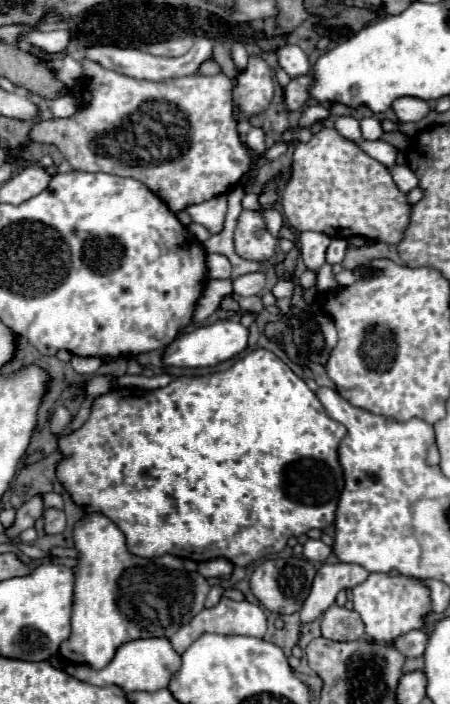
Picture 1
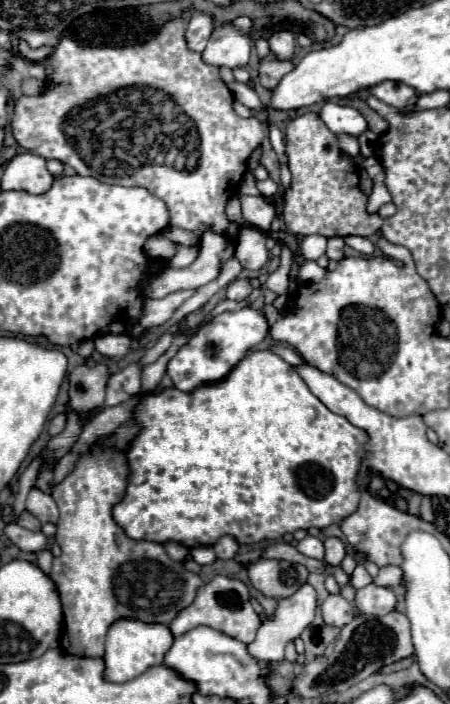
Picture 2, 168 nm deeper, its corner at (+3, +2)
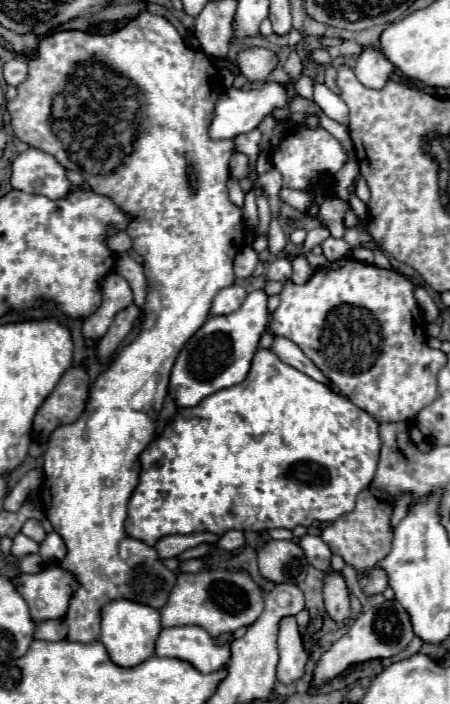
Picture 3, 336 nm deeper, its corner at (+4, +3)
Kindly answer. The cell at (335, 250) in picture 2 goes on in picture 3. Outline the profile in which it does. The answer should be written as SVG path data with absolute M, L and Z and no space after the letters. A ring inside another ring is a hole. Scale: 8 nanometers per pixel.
M328 238L328 240L324 240L322 242L322 250L324 250L324 256L330 260L330 262L334 262L334 260L338 260L338 258L344 258L346 256L346 252L350 250L350 246L344 242L344 240L338 240L338 238Z

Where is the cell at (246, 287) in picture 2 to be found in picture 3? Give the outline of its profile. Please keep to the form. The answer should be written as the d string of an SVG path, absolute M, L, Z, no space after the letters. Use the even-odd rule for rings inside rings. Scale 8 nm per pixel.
M228 286L228 288L222 288L216 296L214 296L214 302L212 302L212 308L210 308L210 316L218 316L218 314L230 314L234 310L238 310L242 306L246 298L246 290L242 286Z

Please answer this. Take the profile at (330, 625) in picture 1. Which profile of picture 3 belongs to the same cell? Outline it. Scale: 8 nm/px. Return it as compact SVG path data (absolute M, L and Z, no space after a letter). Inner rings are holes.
M328 572L324 576L322 592L324 592L326 614L334 622L344 622L350 616L350 596L348 596L348 588L342 574Z

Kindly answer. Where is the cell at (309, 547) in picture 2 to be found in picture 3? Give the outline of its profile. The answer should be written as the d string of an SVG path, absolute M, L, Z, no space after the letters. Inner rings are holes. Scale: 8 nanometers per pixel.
M306 534L306 536L300 538L300 546L302 546L304 554L306 554L306 560L308 560L314 568L318 568L318 570L328 570L332 552L330 552L330 548L322 542L320 536L310 536L310 534Z

